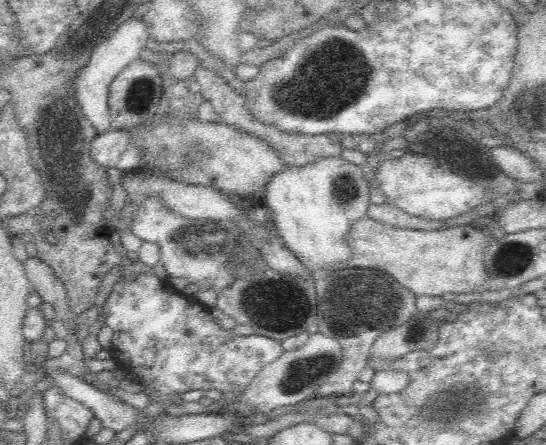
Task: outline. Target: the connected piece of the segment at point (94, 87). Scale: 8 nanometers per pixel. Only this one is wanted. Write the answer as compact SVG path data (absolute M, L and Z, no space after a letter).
M132 17L116 28L106 40L96 45L86 66L76 74L76 78L74 78L76 94L74 97L78 100L82 112L86 114L86 118L92 122L97 134L102 134L102 132L111 129L108 99L112 81L123 68L128 66L130 61L139 56L140 50L146 46L148 39L148 31L146 25L142 23L142 19Z

